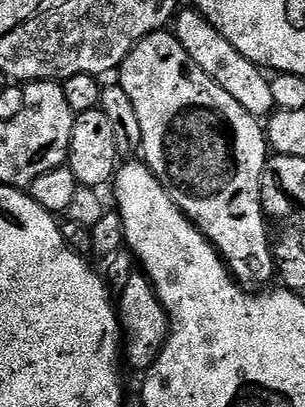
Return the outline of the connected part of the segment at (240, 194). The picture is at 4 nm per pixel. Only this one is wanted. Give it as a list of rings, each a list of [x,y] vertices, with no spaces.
[[[158,31],[147,35],[140,41],[136,47],[125,56],[124,61],[119,66],[119,74],[121,73],[121,85],[125,88],[127,96],[133,100],[133,107],[137,111],[137,121],[141,124],[141,133],[150,141],[153,145],[161,145],[161,149],[165,152],[165,161],[169,164],[169,181],[168,184],[172,186],[174,190],[181,197],[179,204],[181,209],[184,210],[185,216],[217,246],[218,253],[225,258],[226,262],[231,266],[234,274],[240,275],[242,278],[254,277],[257,281],[265,281],[269,276],[275,273],[274,262],[274,250],[271,248],[271,237],[269,239],[269,233],[265,230],[265,221],[267,222],[266,214],[263,212],[263,206],[261,203],[261,176],[265,170],[265,163],[270,156],[271,148],[266,138],[266,130],[263,128],[262,122],[258,118],[249,114],[231,95],[227,93],[196,62],[196,59],[182,47],[180,39],[169,31]]]

